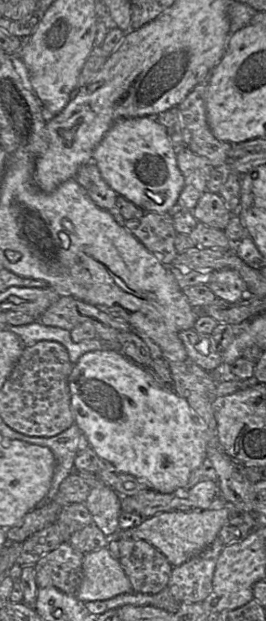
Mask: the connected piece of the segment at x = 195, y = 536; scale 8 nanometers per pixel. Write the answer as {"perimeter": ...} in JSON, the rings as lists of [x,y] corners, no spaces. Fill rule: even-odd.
{"perimeter":[[[218,495],[212,508],[206,510],[171,510],[161,512],[152,517],[145,518],[138,527],[127,530],[120,529],[106,537],[109,542],[118,541],[123,538],[148,541],[167,558],[173,567],[176,567],[185,563],[212,544],[218,537],[218,533],[222,526],[234,515],[240,514],[235,512]]]}

